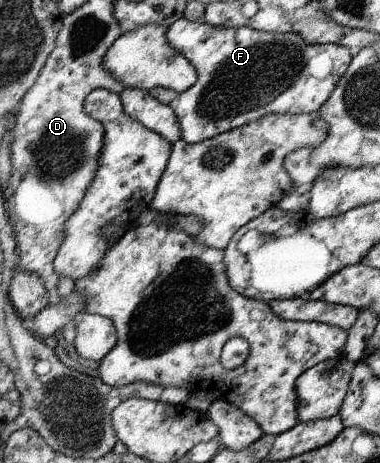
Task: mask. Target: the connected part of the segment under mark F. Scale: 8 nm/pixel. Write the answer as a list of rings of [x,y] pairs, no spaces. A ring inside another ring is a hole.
[[[186,16],[168,27],[167,38],[181,54],[185,54],[197,67],[199,80],[193,88],[178,92],[171,88],[149,90],[159,102],[173,106],[179,116],[183,136],[191,144],[209,141],[240,126],[257,122],[267,114],[301,114],[318,112],[329,100],[346,70],[354,60],[353,52],[331,43],[311,45],[301,35],[271,33],[249,27],[219,28],[204,20],[193,22]]]

